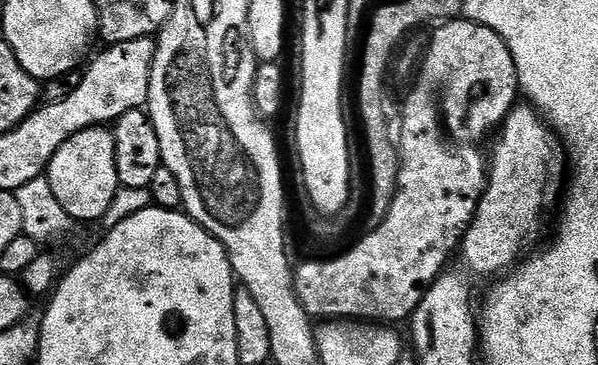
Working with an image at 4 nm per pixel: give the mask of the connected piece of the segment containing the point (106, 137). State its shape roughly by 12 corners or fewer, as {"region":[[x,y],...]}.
{"region":[[108,126],[71,137],[49,163],[74,221],[104,220],[117,196]]}

